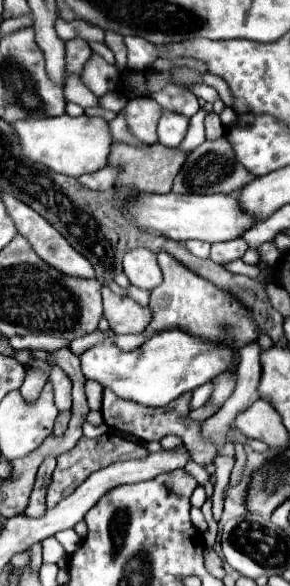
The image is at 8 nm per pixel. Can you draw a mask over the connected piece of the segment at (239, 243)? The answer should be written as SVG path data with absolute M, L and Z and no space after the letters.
M233 238L231 242L219 242L211 246L211 260L217 264L227 264L243 258L247 244L243 238Z

